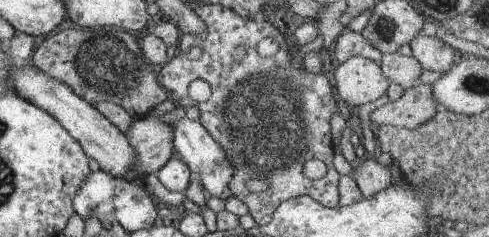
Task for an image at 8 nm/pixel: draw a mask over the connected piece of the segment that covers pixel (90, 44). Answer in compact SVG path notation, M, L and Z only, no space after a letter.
M81 28L54 29L45 39L39 40L31 54L33 66L53 80L66 84L77 97L84 99L95 107L96 104L107 102L123 108L132 119L144 118L149 111L168 99L169 95L159 81L159 70L155 64L148 63L139 47L135 35L121 28Z

